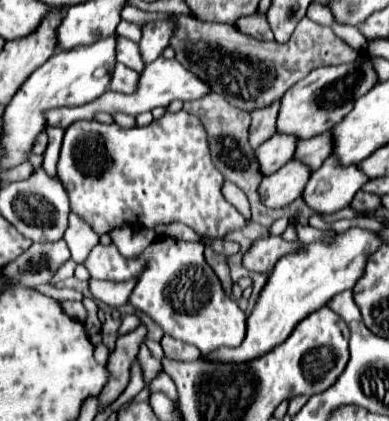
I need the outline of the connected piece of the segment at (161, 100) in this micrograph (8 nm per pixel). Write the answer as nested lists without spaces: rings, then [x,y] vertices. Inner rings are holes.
[[[158,57],[156,61],[152,61],[150,65],[146,65],[140,73],[140,79],[138,79],[138,87],[134,93],[126,95],[126,93],[118,93],[118,91],[112,91],[108,89],[106,93],[102,93],[96,101],[92,103],[86,103],[82,107],[72,107],[72,109],[52,109],[46,113],[46,119],[48,119],[48,125],[56,125],[56,127],[62,127],[66,129],[68,125],[72,125],[74,121],[80,121],[80,119],[94,119],[96,113],[104,111],[104,113],[124,113],[124,115],[140,115],[140,113],[146,113],[146,111],[152,111],[154,107],[168,107],[174,99],[180,99],[180,101],[194,101],[194,99],[200,99],[204,97],[206,93],[210,91],[210,87],[206,87],[206,83],[202,83],[192,71],[184,69],[176,59],[164,59],[164,57]]]

